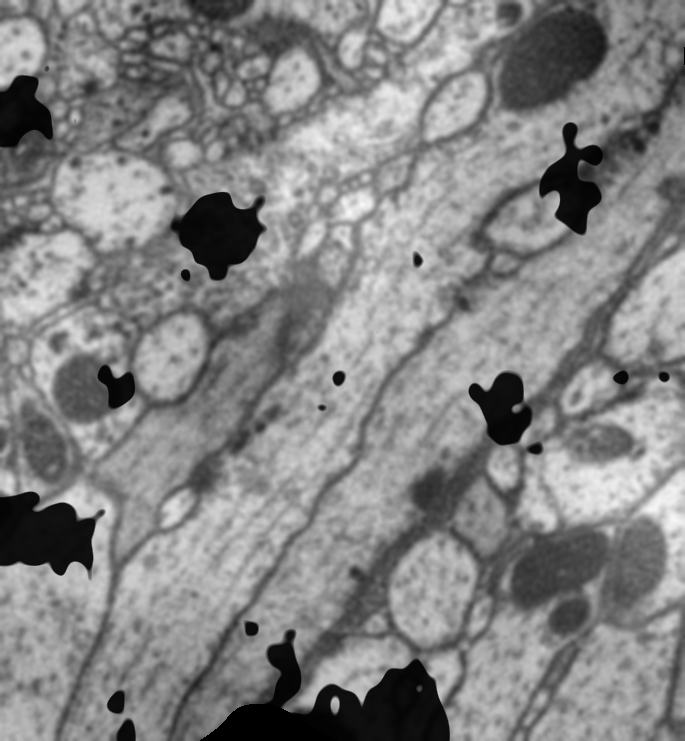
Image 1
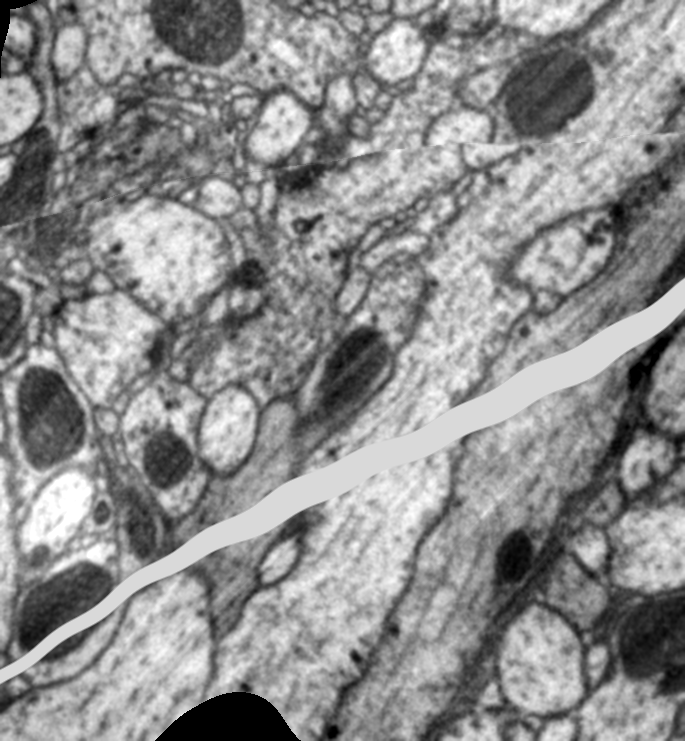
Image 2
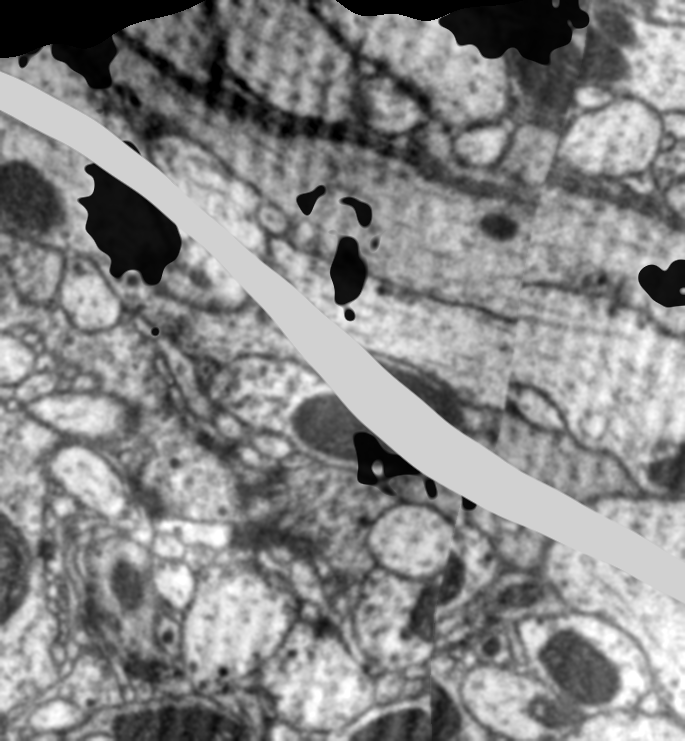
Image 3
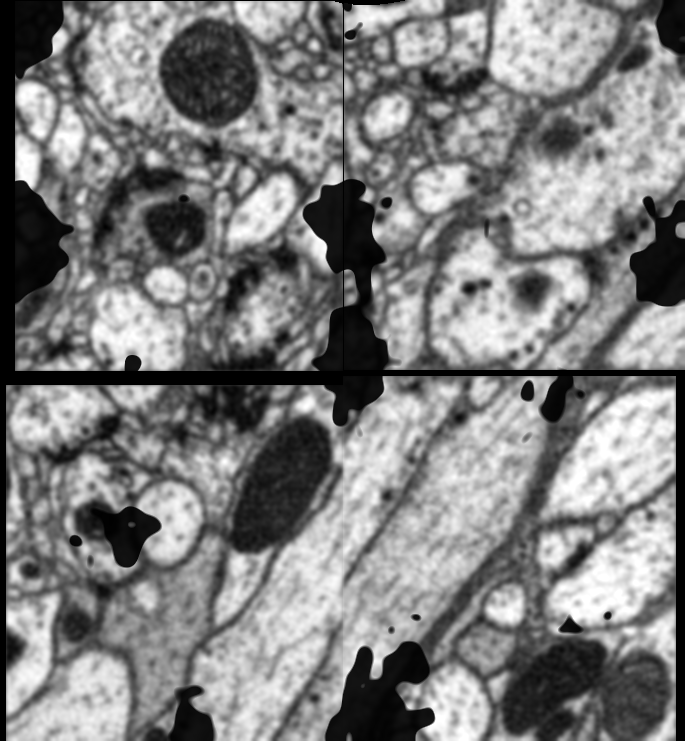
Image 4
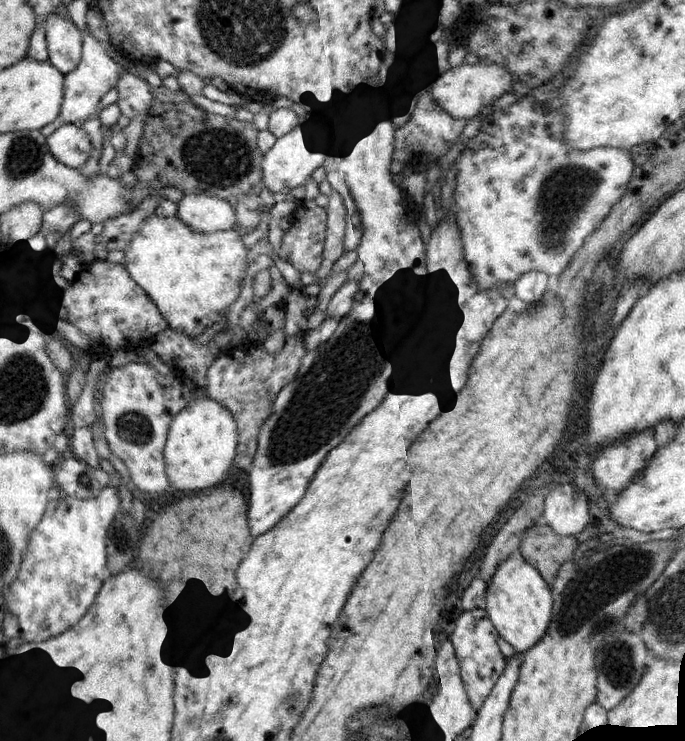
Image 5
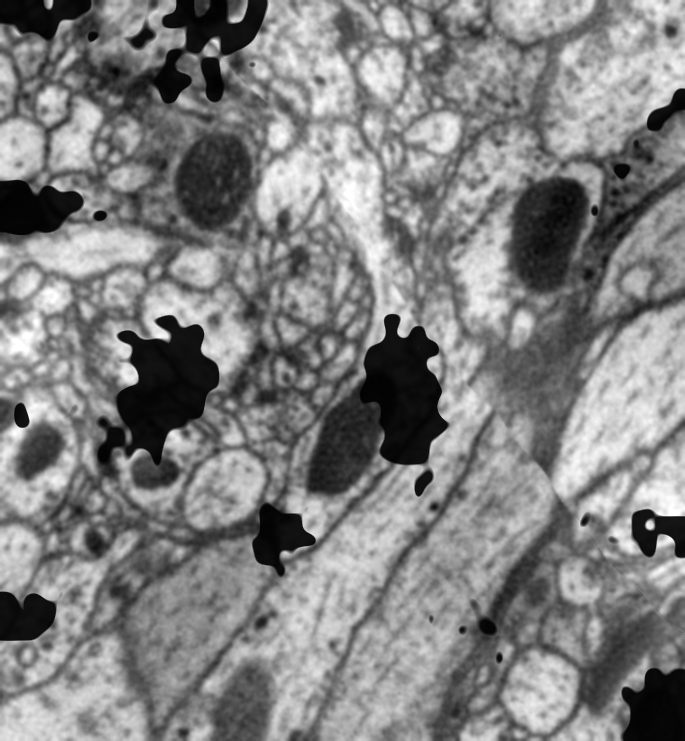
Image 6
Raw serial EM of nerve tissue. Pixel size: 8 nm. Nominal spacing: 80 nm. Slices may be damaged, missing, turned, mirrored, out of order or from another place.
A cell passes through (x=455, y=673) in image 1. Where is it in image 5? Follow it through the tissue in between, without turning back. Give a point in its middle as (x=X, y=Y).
(x=488, y=732)

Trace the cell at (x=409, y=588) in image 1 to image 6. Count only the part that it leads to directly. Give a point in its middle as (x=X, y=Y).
(x=542, y=688)

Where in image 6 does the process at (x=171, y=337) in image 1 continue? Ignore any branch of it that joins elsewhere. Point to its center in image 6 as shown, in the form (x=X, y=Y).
(x=226, y=491)

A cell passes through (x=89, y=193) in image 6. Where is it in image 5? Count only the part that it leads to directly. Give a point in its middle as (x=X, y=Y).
(x=71, y=144)

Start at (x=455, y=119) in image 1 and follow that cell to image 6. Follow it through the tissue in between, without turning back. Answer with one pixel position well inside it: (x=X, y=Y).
(x=439, y=132)

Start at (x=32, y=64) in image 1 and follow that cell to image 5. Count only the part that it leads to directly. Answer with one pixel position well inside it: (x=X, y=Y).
(x=27, y=97)

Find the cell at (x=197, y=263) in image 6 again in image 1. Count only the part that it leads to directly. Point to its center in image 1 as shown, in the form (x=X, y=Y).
(x=183, y=154)

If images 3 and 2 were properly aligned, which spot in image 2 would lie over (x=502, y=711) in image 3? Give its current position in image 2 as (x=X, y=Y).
(x=44, y=518)

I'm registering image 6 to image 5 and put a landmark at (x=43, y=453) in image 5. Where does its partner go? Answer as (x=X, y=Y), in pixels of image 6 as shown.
(x=50, y=511)

